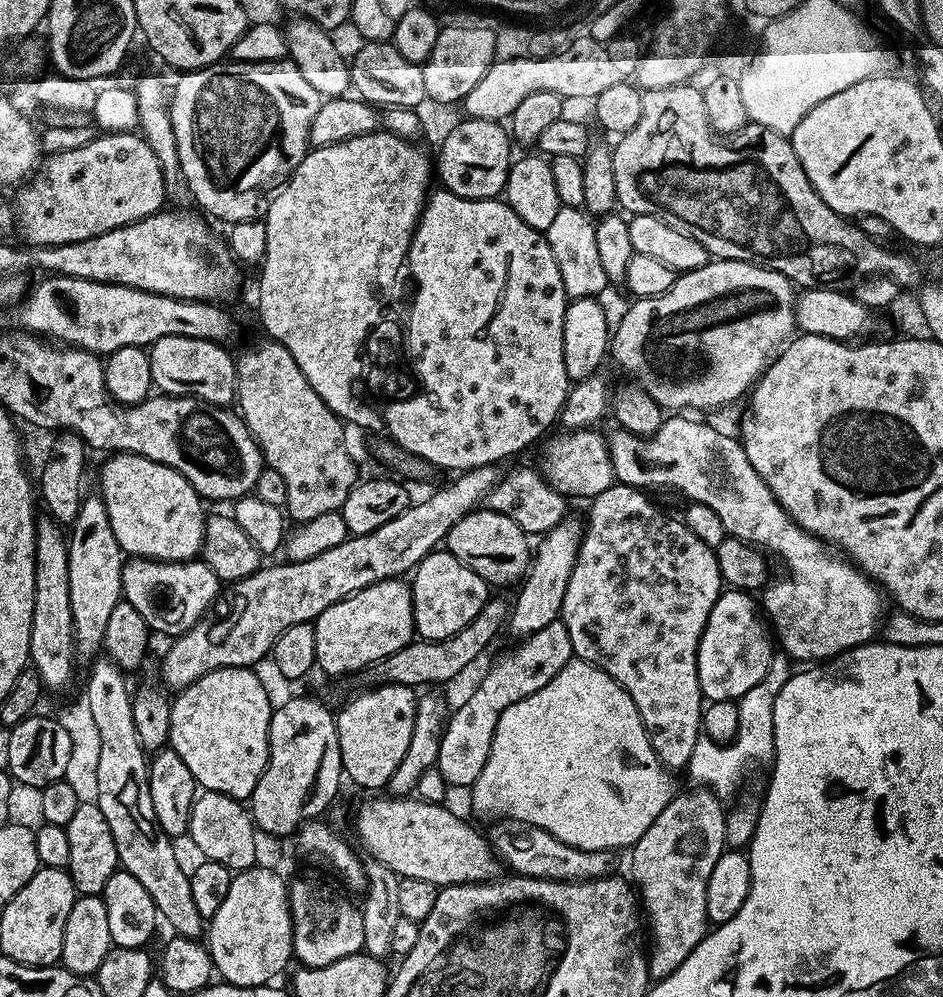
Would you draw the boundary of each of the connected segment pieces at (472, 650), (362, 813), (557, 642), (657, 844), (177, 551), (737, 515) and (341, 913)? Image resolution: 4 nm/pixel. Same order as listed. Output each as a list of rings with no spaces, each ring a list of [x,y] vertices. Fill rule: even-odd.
[[[489,599],[484,609],[476,615],[458,634],[441,640],[413,639],[402,650],[390,654],[385,660],[380,660],[371,669],[373,681],[380,684],[401,684],[413,690],[419,689],[419,684],[448,684],[455,676],[460,676],[492,643],[505,627],[510,615],[509,601]]]
[[[376,794],[356,812],[356,836],[364,843],[371,859],[385,864],[390,871],[401,878],[422,878],[437,886],[449,884],[484,884],[497,879],[502,872],[502,864],[483,831],[471,828],[460,816],[455,816],[444,804],[427,804],[419,798],[409,798],[404,794]]]
[[[563,619],[542,626],[534,635],[521,639],[513,652],[505,654],[501,660],[492,664],[492,669],[480,680],[480,685],[468,696],[468,701],[460,709],[451,713],[444,729],[444,739],[440,741],[440,758],[438,767],[444,780],[453,789],[464,788],[475,784],[486,758],[490,758],[490,746],[498,730],[498,718],[514,702],[524,700],[530,694],[542,690],[562,666],[566,666],[574,653],[570,646],[570,630],[566,630]]]
[[[696,786],[693,787],[693,789],[693,792],[684,792],[681,796],[680,793],[673,795],[672,800],[662,810],[662,814],[658,814],[658,818],[654,818],[654,822],[650,822],[650,830],[646,830],[646,834],[642,834],[636,839],[635,844],[633,844],[630,849],[633,876],[631,876],[631,879],[634,881],[635,891],[642,901],[642,908],[646,913],[646,928],[650,933],[650,951],[647,953],[648,975],[653,981],[665,980],[667,976],[674,974],[674,970],[678,970],[678,966],[682,966],[682,962],[686,962],[686,958],[690,958],[690,954],[698,946],[698,942],[702,942],[702,938],[708,935],[710,931],[708,915],[706,914],[706,882],[710,878],[710,870],[714,870],[714,862],[718,862],[718,858],[726,851],[724,842],[724,818],[726,808],[725,805],[720,805],[723,804],[721,797],[717,796],[715,792],[703,786]]]
[[[112,454],[107,457],[104,469],[100,472],[99,495],[104,497],[106,514],[110,514],[110,530],[114,530],[114,538],[118,538],[118,546],[123,552],[132,558],[143,558],[145,560],[195,560],[201,555],[204,546],[204,522],[206,519],[205,501],[196,493],[194,486],[178,470],[174,470],[165,464],[154,462],[145,456],[133,456],[131,454]]]
[[[669,415],[664,425],[652,436],[635,436],[625,428],[613,427],[613,432],[607,433],[606,439],[616,480],[641,490],[653,490],[652,488],[660,488],[665,484],[666,487],[689,496],[687,498],[689,501],[710,506],[710,510],[714,510],[714,514],[722,518],[722,526],[729,537],[736,537],[764,550],[769,548],[784,559],[784,564],[788,567],[788,576],[774,582],[772,580],[763,589],[762,608],[766,616],[768,611],[767,619],[774,629],[779,647],[781,644],[785,648],[781,649],[793,661],[828,662],[840,653],[858,647],[859,644],[869,643],[875,637],[872,636],[875,632],[877,635],[878,625],[885,615],[885,597],[876,581],[871,580],[865,572],[861,572],[851,560],[826,546],[825,541],[816,539],[792,521],[788,511],[776,501],[770,486],[766,486],[758,470],[750,466],[750,458],[746,458],[743,443],[735,435],[727,436],[726,433],[719,432],[708,424],[687,420],[684,416],[687,415]]]
[[[296,880],[288,884],[292,911],[292,955],[305,968],[330,966],[338,958],[353,956],[364,947],[362,911],[340,892],[320,880]]]

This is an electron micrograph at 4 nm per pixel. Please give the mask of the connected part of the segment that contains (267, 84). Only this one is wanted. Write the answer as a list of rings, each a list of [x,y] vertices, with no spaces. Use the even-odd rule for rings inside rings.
[[[287,59],[273,64],[221,62],[185,71],[181,76],[184,77],[177,82],[176,89],[173,87],[170,92],[170,111],[178,162],[191,199],[196,199],[209,217],[228,220],[229,225],[267,216],[273,195],[288,183],[292,171],[310,151],[310,122],[314,122],[314,114],[318,114],[322,103],[318,90]]]

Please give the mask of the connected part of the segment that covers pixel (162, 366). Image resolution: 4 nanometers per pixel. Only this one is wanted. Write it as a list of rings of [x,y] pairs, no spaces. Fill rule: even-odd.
[[[181,336],[162,338],[151,344],[148,352],[153,385],[161,393],[169,396],[196,396],[208,404],[231,405],[236,398],[236,362],[231,355],[228,357],[228,350],[227,347],[209,340],[182,338]]]

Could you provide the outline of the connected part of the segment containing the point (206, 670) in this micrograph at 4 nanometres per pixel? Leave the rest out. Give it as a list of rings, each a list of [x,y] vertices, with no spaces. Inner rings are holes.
[[[495,464],[470,468],[421,504],[409,503],[398,518],[390,518],[386,526],[378,526],[370,534],[349,535],[334,550],[314,554],[314,558],[272,564],[269,568],[262,566],[246,578],[231,581],[216,597],[214,611],[205,612],[195,626],[169,643],[172,645],[160,664],[163,683],[169,689],[183,690],[219,668],[252,668],[271,653],[280,635],[290,626],[312,624],[326,606],[334,606],[334,602],[371,584],[411,573],[447,541],[450,529],[467,512],[477,511],[487,501],[490,490],[501,482],[500,470]]]

